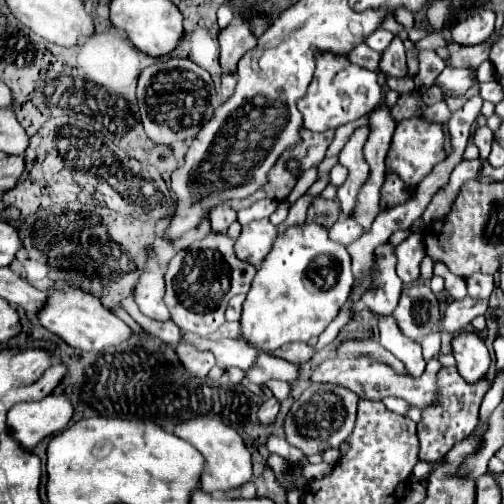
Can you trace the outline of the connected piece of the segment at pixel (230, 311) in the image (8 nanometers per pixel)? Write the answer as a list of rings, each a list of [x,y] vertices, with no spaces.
[[[240,294],[240,296],[234,296],[234,298],[228,302],[228,308],[226,308],[226,320],[240,320],[244,298],[246,298],[246,296]]]

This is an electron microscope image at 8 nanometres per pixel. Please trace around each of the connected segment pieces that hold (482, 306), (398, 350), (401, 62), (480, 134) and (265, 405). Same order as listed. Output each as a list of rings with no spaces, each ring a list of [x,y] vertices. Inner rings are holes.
[[[466,296],[462,300],[454,300],[446,308],[440,330],[448,332],[448,334],[458,334],[458,332],[466,330],[476,316],[486,314],[486,310],[488,310],[488,300],[476,300],[470,296]]]
[[[378,318],[378,326],[380,326],[380,344],[390,350],[398,360],[402,360],[406,364],[408,372],[424,372],[426,368],[426,360],[422,358],[422,348],[418,342],[408,340],[396,326],[396,322],[392,318],[388,320],[380,320]]]
[[[394,38],[390,48],[384,50],[384,56],[380,60],[380,70],[384,74],[404,78],[408,74],[408,64],[406,64],[406,48],[400,38]]]
[[[482,126],[482,128],[478,128],[476,130],[476,134],[474,134],[474,144],[478,146],[478,150],[480,150],[480,160],[486,160],[488,158],[488,154],[490,154],[490,144],[492,144],[492,130],[488,128],[488,126]]]
[[[276,398],[262,402],[262,406],[258,410],[258,422],[260,422],[260,426],[272,426],[276,422],[278,408],[280,408],[280,404],[278,404]]]

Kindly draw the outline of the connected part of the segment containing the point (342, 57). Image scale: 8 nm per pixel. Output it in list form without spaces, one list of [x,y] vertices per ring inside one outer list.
[[[316,51],[316,72],[308,86],[306,96],[300,98],[298,102],[298,110],[304,118],[304,128],[312,132],[324,132],[360,118],[362,114],[376,108],[380,100],[382,100],[382,90],[376,72],[352,66],[346,54]]]

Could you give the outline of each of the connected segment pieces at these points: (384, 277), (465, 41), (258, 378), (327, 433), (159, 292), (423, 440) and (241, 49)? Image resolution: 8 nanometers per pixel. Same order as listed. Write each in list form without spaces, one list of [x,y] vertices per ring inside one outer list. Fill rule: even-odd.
[[[386,242],[376,248],[376,254],[384,254],[384,258],[378,260],[378,274],[376,274],[378,288],[374,292],[364,294],[362,304],[378,316],[392,316],[392,310],[396,308],[396,302],[402,294],[402,280],[396,276],[394,270],[396,266],[394,246]]]
[[[482,10],[478,14],[466,18],[464,22],[456,24],[450,32],[452,44],[458,44],[458,46],[482,44],[494,32],[494,18],[496,18],[496,14],[492,10]]]
[[[260,354],[256,366],[246,374],[254,384],[266,384],[268,380],[282,380],[294,384],[300,378],[300,366],[270,354]]]
[[[310,384],[310,388],[292,404],[286,422],[284,434],[288,444],[304,450],[304,454],[320,454],[328,448],[340,446],[352,434],[356,420],[356,404],[360,398],[336,384]],[[334,430],[334,432],[332,432]]]
[[[148,248],[148,252],[150,252],[150,260],[146,262],[146,270],[138,280],[134,300],[140,306],[142,314],[146,314],[148,318],[166,322],[170,318],[168,318],[168,308],[162,300],[162,296],[164,296],[164,270],[154,260],[154,250]]]
[[[440,368],[436,376],[438,384],[438,396],[436,402],[422,410],[422,420],[418,422],[418,438],[420,438],[420,454],[418,460],[422,462],[438,462],[444,458],[444,454],[462,438],[466,438],[476,426],[478,426],[478,410],[484,394],[492,386],[492,380],[486,378],[484,382],[470,384],[464,382],[460,372],[452,368]]]
[[[230,24],[218,36],[220,42],[220,66],[224,72],[236,76],[238,60],[256,46],[256,38],[252,36],[246,24]]]

